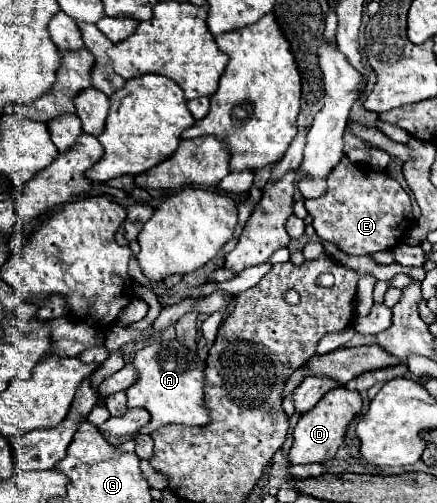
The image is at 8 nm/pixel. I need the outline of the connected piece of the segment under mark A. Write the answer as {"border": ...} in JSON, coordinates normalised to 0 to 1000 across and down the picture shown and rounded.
{"border":[[[350,676],[309,704],[304,728],[318,751],[291,771],[291,807],[341,815],[346,839],[327,847],[327,863],[346,863],[373,843],[465,847],[478,839],[465,807],[465,720],[451,704],[437,704],[405,676],[396,676],[396,684],[382,676]]]}

